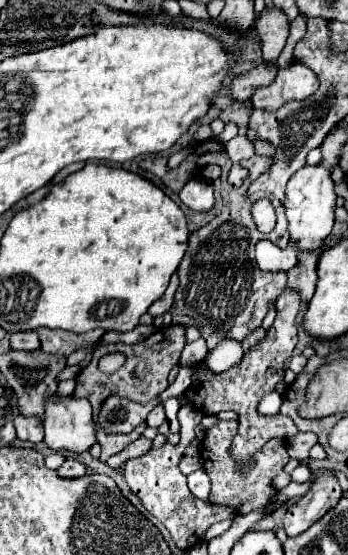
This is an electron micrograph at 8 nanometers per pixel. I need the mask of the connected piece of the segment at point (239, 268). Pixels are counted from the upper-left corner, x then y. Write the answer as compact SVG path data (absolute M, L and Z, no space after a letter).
M189 141L185 145L187 149L191 149L189 157L183 161L183 165L177 169L171 169L167 165L167 157L157 157L157 159L145 159L139 163L141 169L157 175L169 189L179 191L179 175L185 173L195 173L197 167L203 167L203 163L217 163L221 167L221 195L223 195L223 209L221 213L209 221L205 227L189 233L189 247L185 251L185 257L179 265L179 289L175 295L175 303L171 307L173 313L173 323L177 325L195 325L201 331L201 337L207 341L207 351L213 351L223 339L235 339L239 343L245 341L245 337L255 331L261 321L267 315L267 305L275 303L277 297L285 291L285 283L287 283L287 275L285 273L265 273L261 269L257 269L257 263L253 259L253 249L255 243L261 239L269 239L271 243L285 247L285 243L289 241L287 235L287 217L285 217L285 209L277 199L271 199L277 211L277 225L271 233L263 235L257 231L253 217L251 217L251 205L253 201L257 201L259 195L249 195L249 181L257 179L269 165L271 159L269 157L261 157L261 155L253 155L251 159L241 161L241 167L245 167L249 171L249 177L245 179L245 183L241 187L231 187L227 181L229 169L231 169L231 161L225 153L225 147L215 141Z

